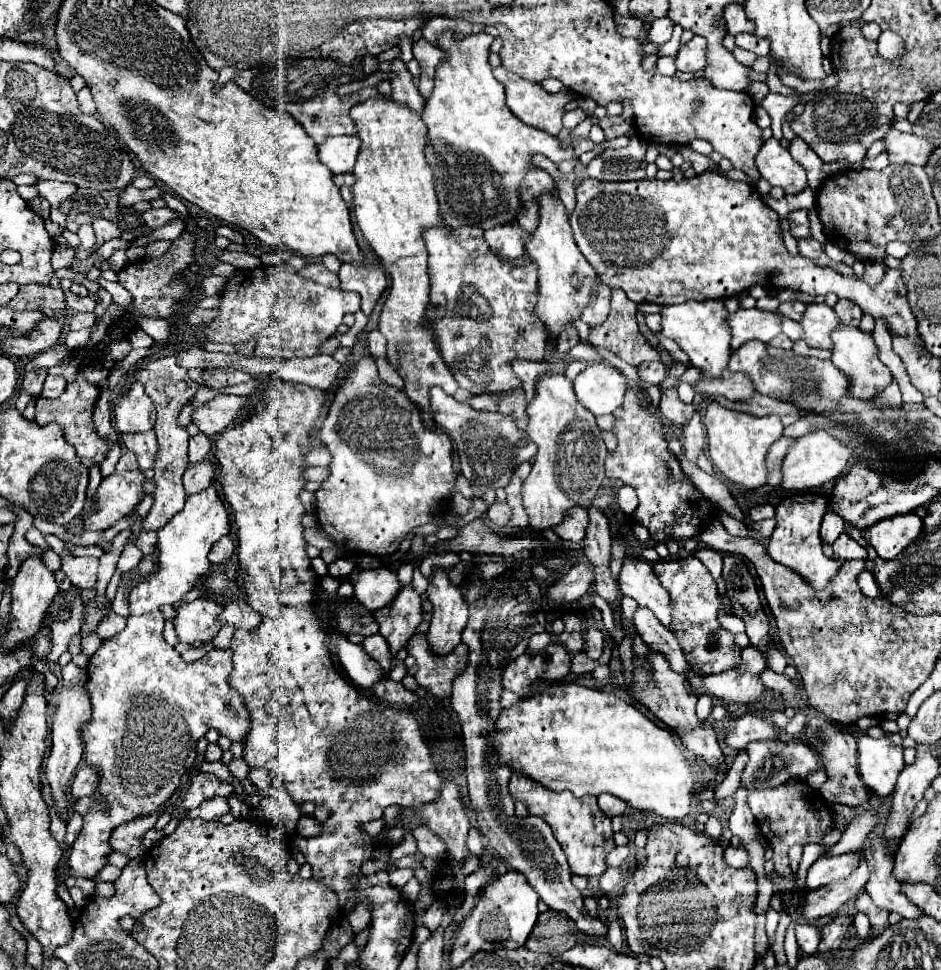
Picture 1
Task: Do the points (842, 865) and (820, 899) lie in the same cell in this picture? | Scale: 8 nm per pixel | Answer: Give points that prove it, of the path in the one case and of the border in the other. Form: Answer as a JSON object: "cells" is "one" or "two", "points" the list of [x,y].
{"cells":"two","points":[[806,892],[818,890],[819,888],[826,886],[827,884],[832,884],[837,880],[848,878],[851,875],[851,872],[858,866],[857,852]]}

